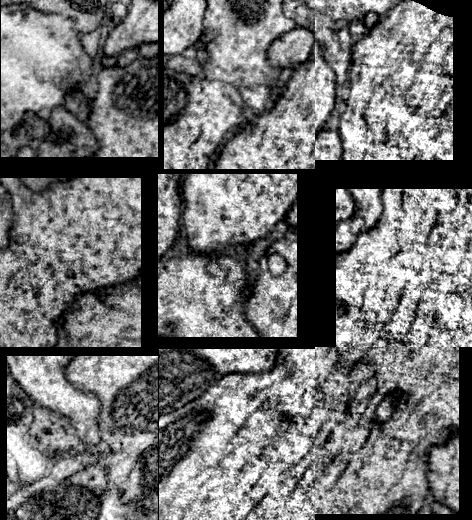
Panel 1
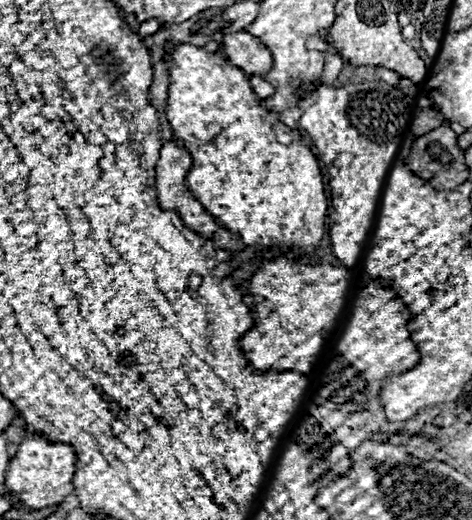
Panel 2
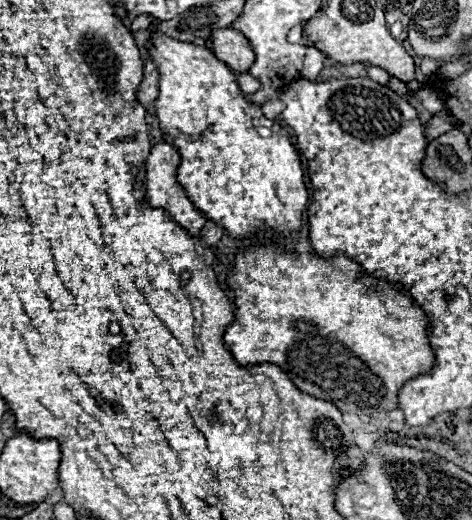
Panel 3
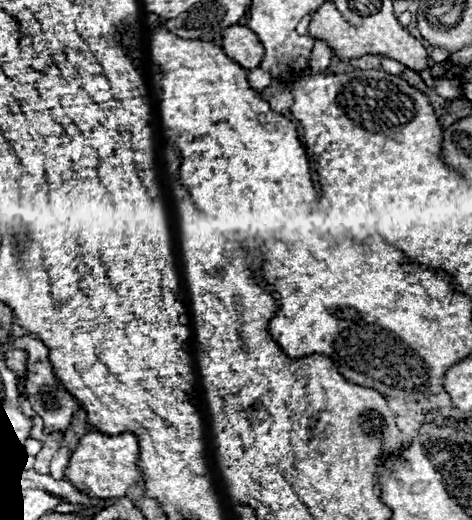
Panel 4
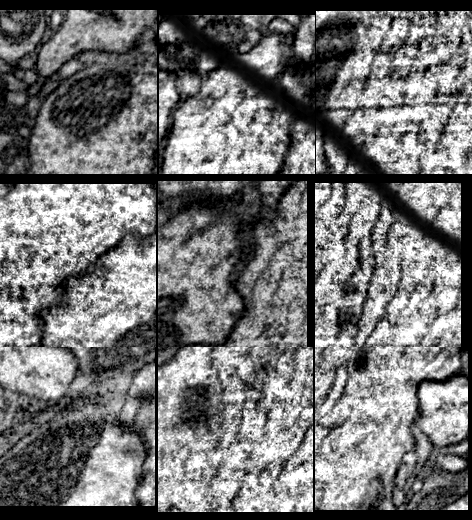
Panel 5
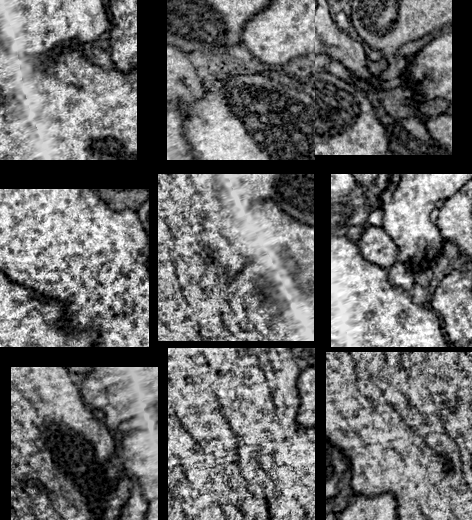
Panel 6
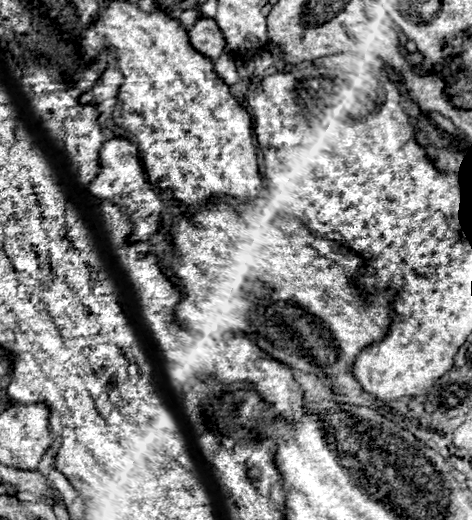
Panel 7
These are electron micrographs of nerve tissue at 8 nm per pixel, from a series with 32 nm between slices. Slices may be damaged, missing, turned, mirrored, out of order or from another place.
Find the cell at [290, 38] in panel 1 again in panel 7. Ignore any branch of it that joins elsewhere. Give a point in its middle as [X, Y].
[206, 37]

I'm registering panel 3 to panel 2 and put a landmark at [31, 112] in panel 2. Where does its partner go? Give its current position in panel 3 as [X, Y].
[24, 110]

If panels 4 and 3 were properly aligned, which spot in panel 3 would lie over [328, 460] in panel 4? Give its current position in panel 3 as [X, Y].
[287, 467]

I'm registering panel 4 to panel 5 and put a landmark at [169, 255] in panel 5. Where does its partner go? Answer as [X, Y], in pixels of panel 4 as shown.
[330, 265]

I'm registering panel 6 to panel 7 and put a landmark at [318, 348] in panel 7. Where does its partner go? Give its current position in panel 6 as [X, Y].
[198, 23]

